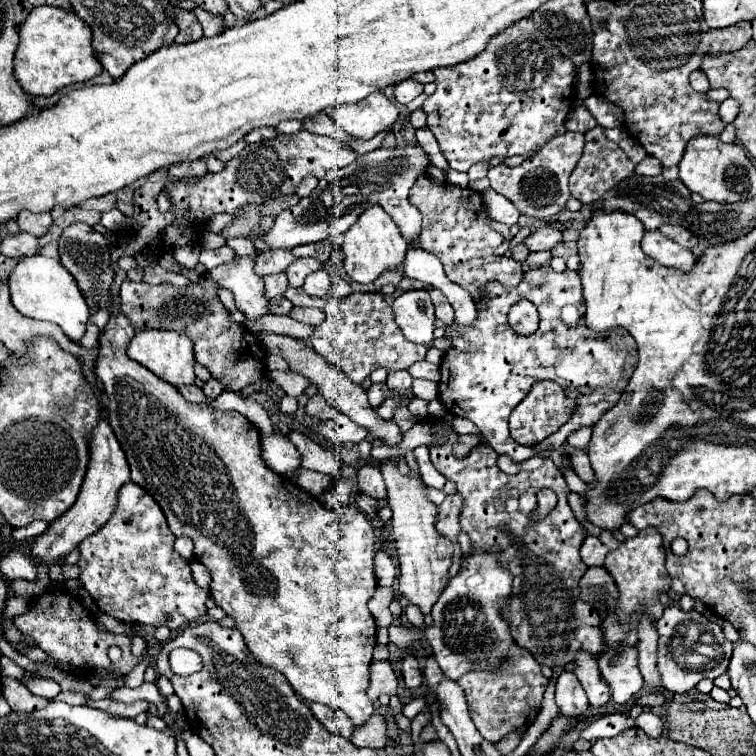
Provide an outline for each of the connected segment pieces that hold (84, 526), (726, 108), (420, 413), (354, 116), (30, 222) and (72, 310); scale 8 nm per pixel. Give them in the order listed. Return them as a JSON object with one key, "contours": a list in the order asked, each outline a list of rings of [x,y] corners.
{"contours":[[[[102,418],[90,436],[90,464],[88,464],[88,472],[86,472],[82,490],[80,490],[74,506],[70,506],[70,510],[64,516],[50,522],[50,526],[46,528],[44,534],[34,538],[32,546],[30,546],[30,556],[38,564],[52,564],[56,560],[66,558],[84,538],[88,538],[90,534],[100,530],[110,520],[110,516],[116,508],[118,490],[126,482],[130,482],[130,468],[128,468],[126,456],[118,444],[116,436],[112,434],[110,424]]],[[[728,98],[728,100],[724,100],[724,102],[720,104],[720,118],[722,118],[726,124],[734,122],[734,118],[738,116],[738,112],[740,112],[740,104],[738,104],[734,98]]],[[[414,398],[408,404],[408,409],[415,419],[423,419],[427,416],[428,402],[419,398]]],[[[376,92],[356,104],[336,106],[332,118],[346,134],[360,140],[370,140],[392,128],[398,120],[398,108],[382,92]]],[[[24,210],[24,212],[20,212],[18,226],[20,226],[20,232],[44,236],[52,226],[52,218],[50,218],[50,214],[32,214],[32,212]]],[[[46,256],[22,258],[8,276],[8,286],[12,304],[20,314],[34,320],[48,320],[58,324],[64,334],[74,342],[84,336],[88,322],[88,304],[84,302],[84,296],[72,274],[58,260]]]]}

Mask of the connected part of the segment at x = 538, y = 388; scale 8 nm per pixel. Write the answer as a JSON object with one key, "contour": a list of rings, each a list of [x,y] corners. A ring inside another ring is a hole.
{"contour":[[[552,380],[538,382],[530,390],[530,394],[524,398],[524,402],[520,402],[510,416],[512,438],[522,446],[536,446],[538,442],[546,440],[550,434],[554,434],[562,424],[566,424],[570,420],[570,416],[574,414],[574,410],[576,410],[576,402],[566,396],[566,392],[562,390],[560,384],[556,384]]]}

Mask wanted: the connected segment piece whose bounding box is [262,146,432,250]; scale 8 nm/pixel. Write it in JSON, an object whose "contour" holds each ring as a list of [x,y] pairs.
{"contour":[[[396,146],[392,150],[378,148],[358,156],[350,166],[330,170],[308,198],[302,198],[296,206],[282,210],[262,240],[268,242],[270,248],[292,250],[300,244],[336,238],[344,234],[364,210],[378,204],[386,210],[386,214],[392,216],[406,242],[414,242],[416,234],[420,234],[420,214],[410,206],[408,192],[416,178],[428,170],[428,166],[432,166],[432,162],[422,146]]]}

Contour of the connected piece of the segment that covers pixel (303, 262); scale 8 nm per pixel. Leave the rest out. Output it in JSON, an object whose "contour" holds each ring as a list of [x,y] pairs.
{"contour":[[[296,258],[288,270],[286,270],[286,276],[290,280],[290,286],[296,286],[300,288],[304,284],[304,278],[316,270],[320,270],[322,264],[316,260],[316,258]]]}

